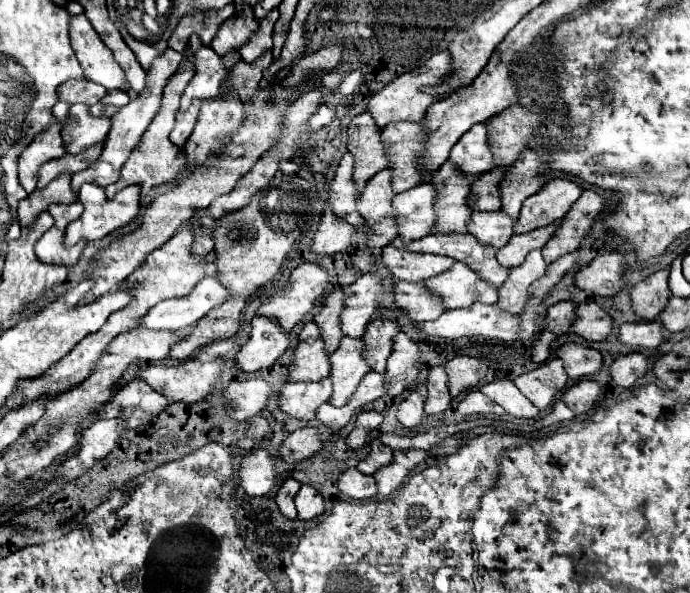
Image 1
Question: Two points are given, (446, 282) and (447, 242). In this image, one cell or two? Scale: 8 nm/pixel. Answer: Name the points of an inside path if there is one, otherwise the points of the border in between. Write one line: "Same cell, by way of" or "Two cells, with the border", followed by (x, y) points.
Two cells, with the border (456, 261), (467, 262), (482, 278), (500, 287)

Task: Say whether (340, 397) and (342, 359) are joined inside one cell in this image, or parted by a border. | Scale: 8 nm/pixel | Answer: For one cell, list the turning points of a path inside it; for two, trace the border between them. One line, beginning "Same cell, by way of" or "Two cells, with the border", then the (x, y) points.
Same cell, by way of (339, 378)

